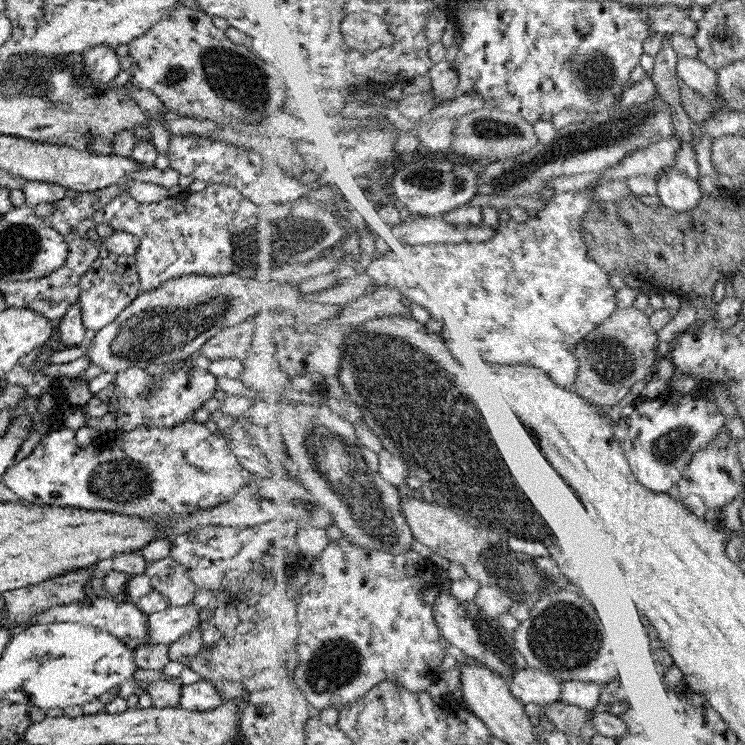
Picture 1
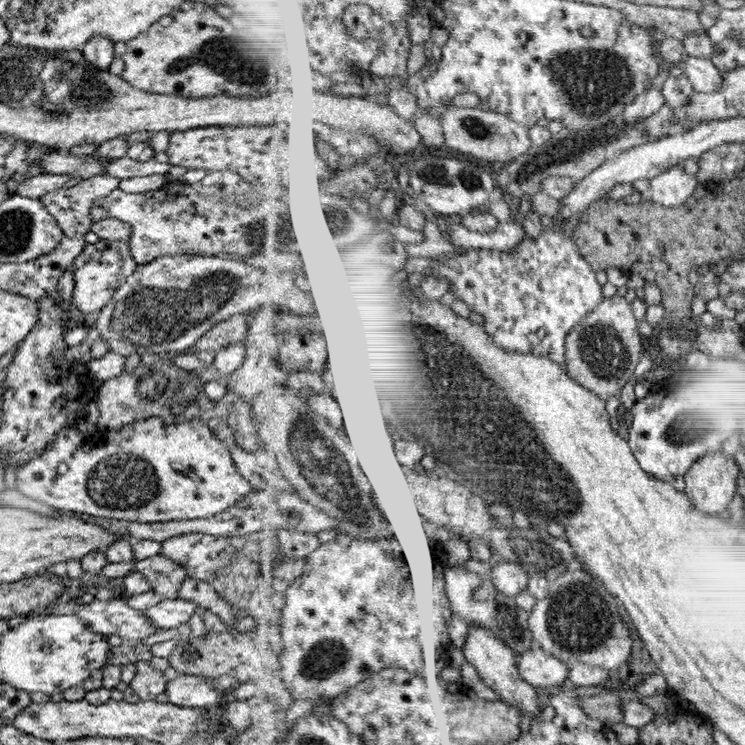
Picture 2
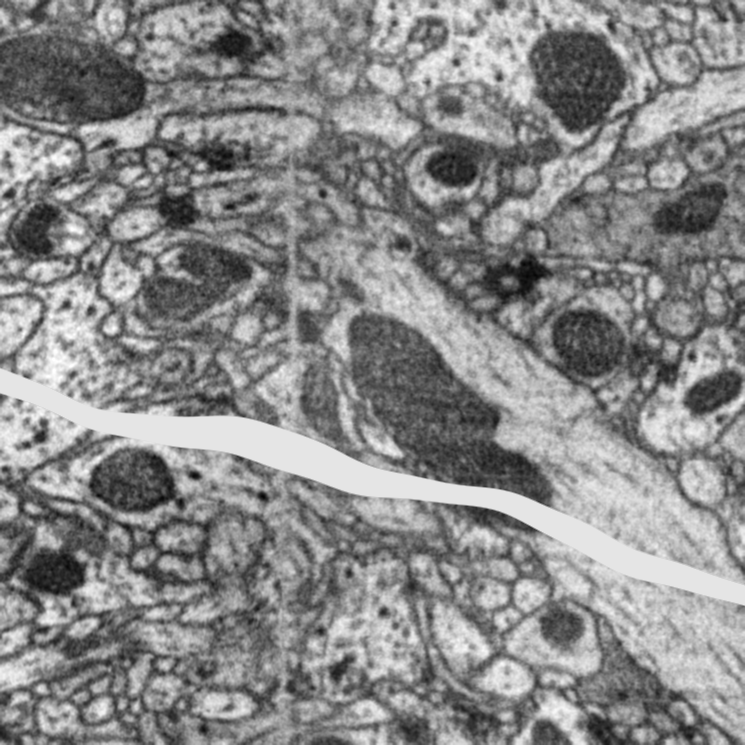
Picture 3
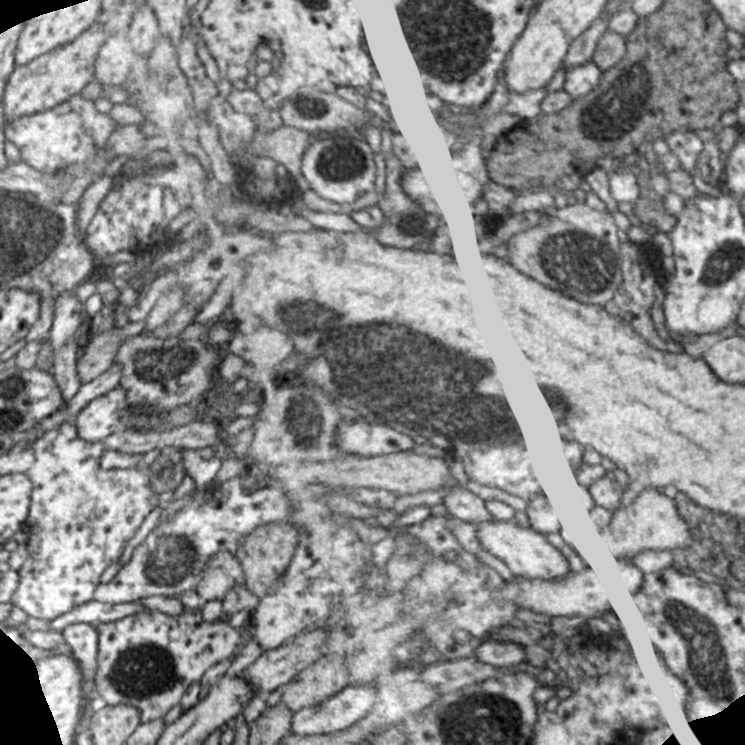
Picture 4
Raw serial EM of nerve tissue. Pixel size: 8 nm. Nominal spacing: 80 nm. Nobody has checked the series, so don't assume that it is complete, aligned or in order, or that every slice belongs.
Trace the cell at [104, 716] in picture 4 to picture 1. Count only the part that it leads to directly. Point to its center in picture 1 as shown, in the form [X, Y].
[21, 605]

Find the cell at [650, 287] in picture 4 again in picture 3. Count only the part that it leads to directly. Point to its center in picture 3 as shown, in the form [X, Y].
[623, 388]

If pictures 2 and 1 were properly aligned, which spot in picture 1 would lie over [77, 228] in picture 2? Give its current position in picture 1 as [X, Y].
[87, 244]

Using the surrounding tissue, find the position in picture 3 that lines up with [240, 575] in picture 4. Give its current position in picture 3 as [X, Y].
[194, 534]

